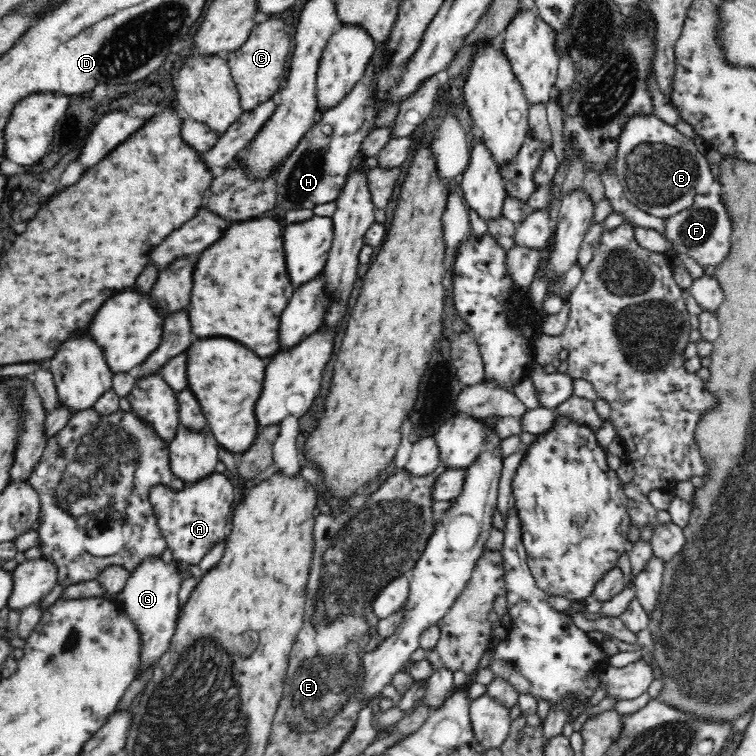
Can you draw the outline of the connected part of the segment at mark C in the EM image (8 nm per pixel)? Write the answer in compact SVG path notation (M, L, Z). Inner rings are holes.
M280 18L258 23L241 48L230 58L226 56L231 76L240 94L239 104L243 111L252 111L269 102L281 88L281 82L285 80L284 76L288 70L286 56L292 52L293 38L290 38L284 26L286 24Z

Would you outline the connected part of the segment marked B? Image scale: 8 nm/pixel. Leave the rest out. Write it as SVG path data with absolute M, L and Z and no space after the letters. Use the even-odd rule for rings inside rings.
M634 116L624 125L620 133L620 150L618 150L615 175L622 186L626 198L640 210L658 218L670 218L674 214L689 209L694 198L707 195L714 182L707 156L700 154L694 140L682 134L675 126L666 124L656 116Z

